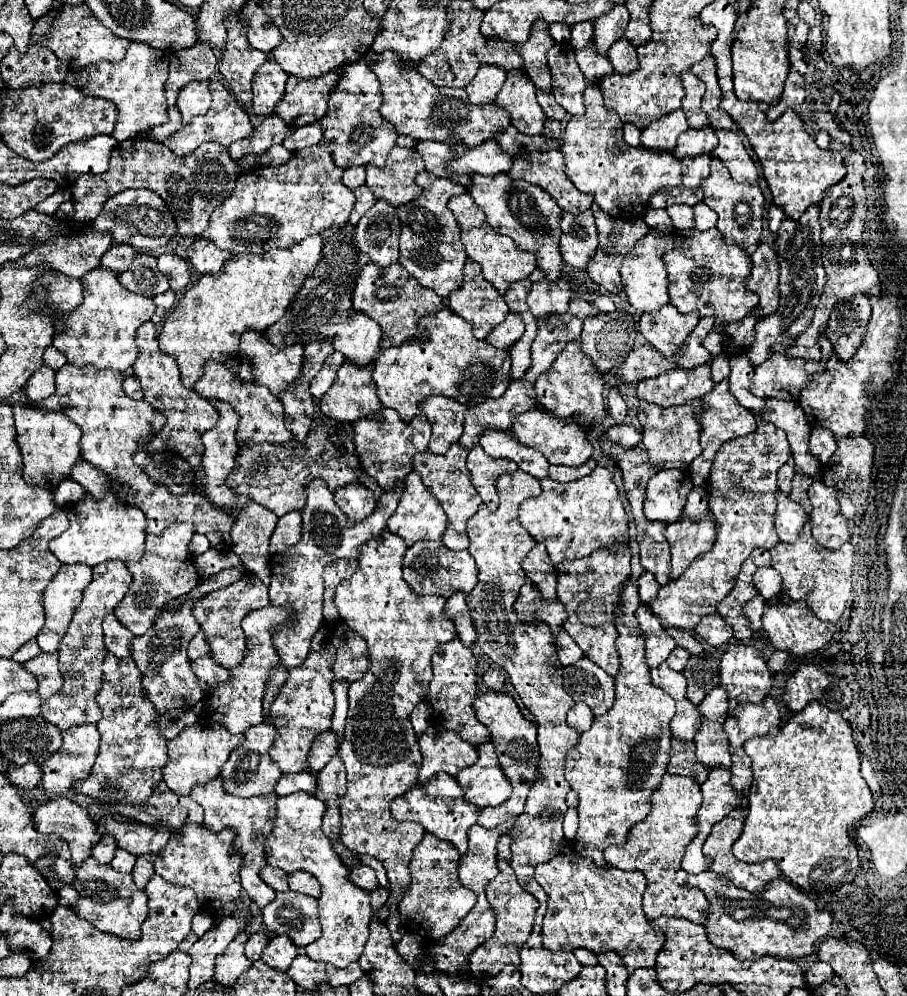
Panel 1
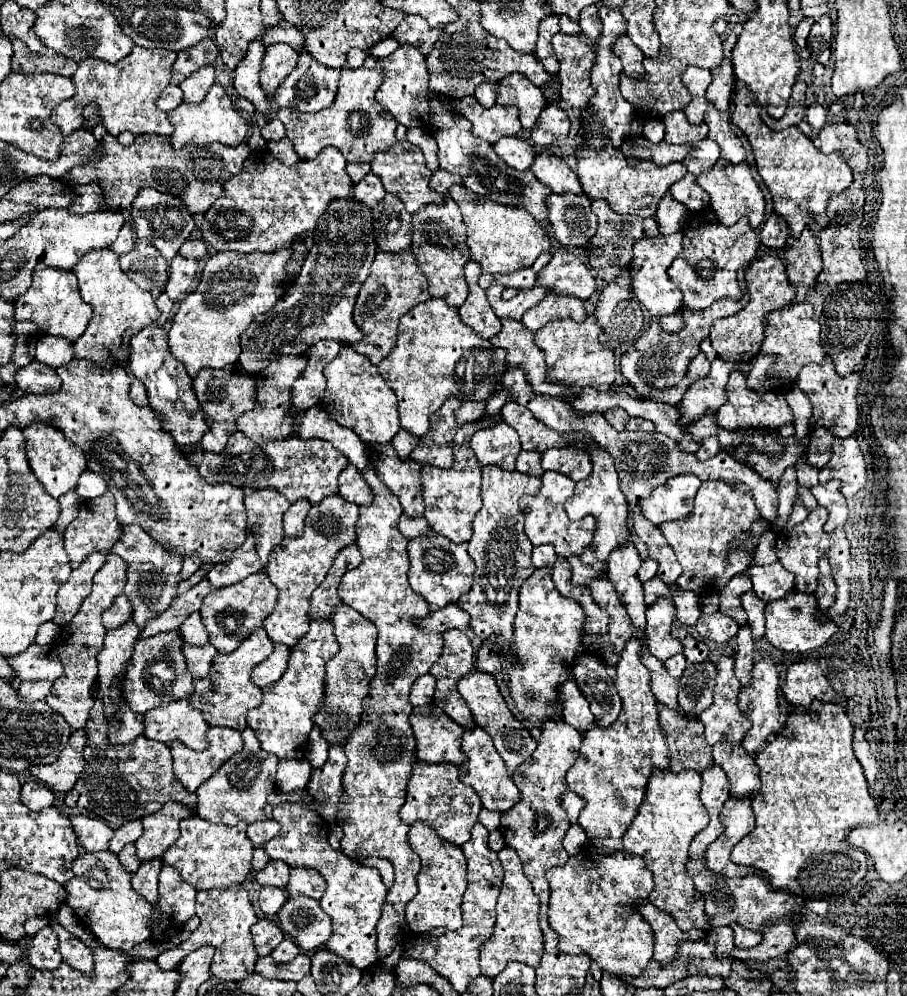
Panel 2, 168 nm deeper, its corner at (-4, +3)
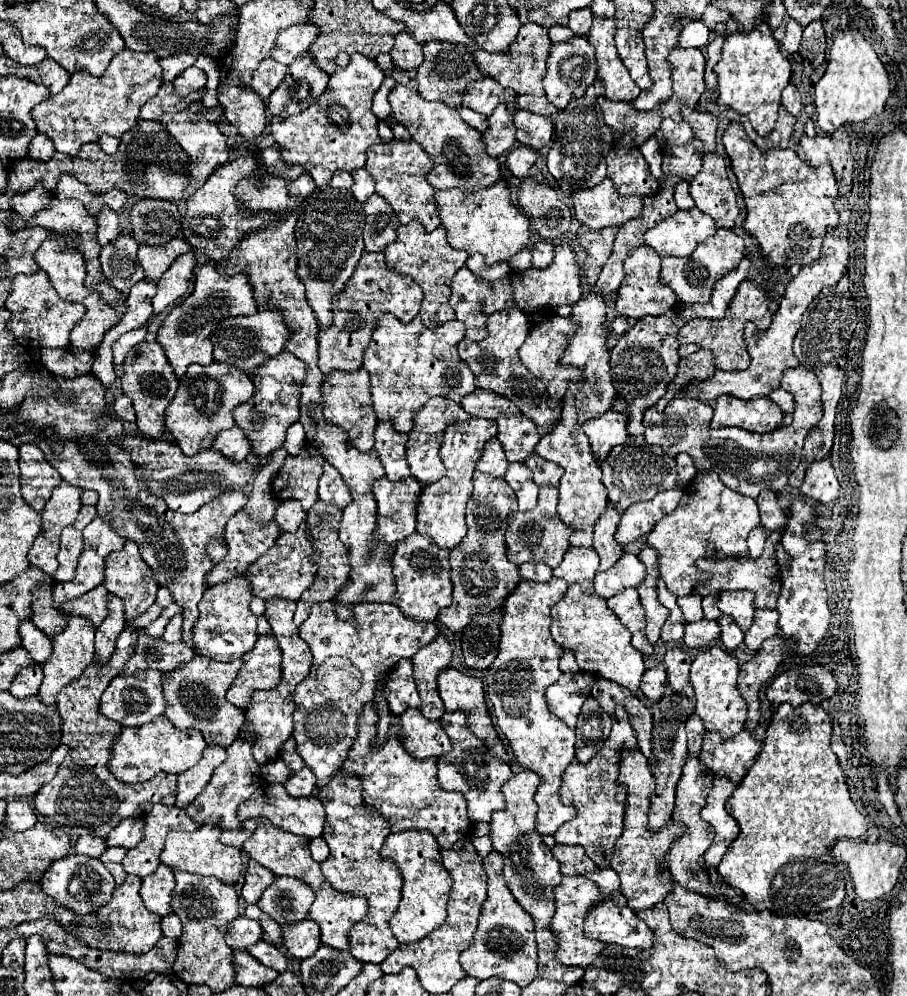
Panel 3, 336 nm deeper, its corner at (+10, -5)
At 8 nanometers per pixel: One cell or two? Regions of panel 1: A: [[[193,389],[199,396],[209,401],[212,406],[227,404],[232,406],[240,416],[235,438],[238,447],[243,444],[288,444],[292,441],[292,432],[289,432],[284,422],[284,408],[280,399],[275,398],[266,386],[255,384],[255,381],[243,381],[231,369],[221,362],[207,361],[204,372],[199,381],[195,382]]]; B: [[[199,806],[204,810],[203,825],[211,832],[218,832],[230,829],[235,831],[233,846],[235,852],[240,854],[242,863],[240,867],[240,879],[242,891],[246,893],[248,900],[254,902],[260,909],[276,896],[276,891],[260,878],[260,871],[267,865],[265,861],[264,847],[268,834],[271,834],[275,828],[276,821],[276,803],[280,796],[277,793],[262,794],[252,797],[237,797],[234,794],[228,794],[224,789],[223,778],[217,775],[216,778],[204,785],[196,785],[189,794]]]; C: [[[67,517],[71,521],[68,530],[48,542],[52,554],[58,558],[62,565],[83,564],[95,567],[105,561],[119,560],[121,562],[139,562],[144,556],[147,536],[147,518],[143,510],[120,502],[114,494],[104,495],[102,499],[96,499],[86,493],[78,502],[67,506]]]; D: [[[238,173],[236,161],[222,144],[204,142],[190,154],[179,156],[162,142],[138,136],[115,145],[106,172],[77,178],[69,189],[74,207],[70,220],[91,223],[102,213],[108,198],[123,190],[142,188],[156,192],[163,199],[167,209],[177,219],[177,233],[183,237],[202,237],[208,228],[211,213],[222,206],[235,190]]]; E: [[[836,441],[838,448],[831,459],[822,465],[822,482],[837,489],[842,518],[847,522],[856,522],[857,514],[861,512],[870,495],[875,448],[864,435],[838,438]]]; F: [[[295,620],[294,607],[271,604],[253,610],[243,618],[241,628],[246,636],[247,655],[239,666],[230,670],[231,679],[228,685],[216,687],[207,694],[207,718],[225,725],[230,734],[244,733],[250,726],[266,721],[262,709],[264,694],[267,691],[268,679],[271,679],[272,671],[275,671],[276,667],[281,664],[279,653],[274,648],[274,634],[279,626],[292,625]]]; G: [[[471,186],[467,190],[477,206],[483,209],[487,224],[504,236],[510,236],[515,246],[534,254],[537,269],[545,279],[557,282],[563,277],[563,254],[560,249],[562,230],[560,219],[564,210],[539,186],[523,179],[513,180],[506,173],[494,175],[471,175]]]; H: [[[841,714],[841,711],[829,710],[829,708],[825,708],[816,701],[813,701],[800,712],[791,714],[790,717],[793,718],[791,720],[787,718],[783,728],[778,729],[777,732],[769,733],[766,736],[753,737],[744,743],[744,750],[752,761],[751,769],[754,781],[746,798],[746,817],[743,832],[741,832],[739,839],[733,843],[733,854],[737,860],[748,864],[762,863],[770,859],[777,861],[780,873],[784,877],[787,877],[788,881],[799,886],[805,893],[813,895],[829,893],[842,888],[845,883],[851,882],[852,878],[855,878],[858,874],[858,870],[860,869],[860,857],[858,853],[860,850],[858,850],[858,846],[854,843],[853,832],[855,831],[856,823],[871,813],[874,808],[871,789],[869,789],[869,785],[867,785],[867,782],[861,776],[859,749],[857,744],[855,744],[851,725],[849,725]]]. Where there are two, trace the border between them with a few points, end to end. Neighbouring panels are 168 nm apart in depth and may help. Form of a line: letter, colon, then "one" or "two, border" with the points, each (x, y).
A: one
B: one
C: one
D: one
E: one
F: one
G: one
H: one

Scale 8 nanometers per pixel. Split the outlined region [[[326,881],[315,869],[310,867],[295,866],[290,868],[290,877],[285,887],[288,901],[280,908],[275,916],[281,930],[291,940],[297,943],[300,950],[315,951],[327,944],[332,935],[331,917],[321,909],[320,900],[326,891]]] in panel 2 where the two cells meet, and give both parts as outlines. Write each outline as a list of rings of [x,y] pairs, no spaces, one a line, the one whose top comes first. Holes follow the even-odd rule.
[[[295,866],[290,868],[290,877],[285,890],[288,898],[304,895],[304,897],[321,900],[326,887],[326,881],[318,871],[310,867]]]
[[[304,895],[288,898],[275,920],[300,950],[318,950],[332,935],[331,917],[321,909],[320,900]]]

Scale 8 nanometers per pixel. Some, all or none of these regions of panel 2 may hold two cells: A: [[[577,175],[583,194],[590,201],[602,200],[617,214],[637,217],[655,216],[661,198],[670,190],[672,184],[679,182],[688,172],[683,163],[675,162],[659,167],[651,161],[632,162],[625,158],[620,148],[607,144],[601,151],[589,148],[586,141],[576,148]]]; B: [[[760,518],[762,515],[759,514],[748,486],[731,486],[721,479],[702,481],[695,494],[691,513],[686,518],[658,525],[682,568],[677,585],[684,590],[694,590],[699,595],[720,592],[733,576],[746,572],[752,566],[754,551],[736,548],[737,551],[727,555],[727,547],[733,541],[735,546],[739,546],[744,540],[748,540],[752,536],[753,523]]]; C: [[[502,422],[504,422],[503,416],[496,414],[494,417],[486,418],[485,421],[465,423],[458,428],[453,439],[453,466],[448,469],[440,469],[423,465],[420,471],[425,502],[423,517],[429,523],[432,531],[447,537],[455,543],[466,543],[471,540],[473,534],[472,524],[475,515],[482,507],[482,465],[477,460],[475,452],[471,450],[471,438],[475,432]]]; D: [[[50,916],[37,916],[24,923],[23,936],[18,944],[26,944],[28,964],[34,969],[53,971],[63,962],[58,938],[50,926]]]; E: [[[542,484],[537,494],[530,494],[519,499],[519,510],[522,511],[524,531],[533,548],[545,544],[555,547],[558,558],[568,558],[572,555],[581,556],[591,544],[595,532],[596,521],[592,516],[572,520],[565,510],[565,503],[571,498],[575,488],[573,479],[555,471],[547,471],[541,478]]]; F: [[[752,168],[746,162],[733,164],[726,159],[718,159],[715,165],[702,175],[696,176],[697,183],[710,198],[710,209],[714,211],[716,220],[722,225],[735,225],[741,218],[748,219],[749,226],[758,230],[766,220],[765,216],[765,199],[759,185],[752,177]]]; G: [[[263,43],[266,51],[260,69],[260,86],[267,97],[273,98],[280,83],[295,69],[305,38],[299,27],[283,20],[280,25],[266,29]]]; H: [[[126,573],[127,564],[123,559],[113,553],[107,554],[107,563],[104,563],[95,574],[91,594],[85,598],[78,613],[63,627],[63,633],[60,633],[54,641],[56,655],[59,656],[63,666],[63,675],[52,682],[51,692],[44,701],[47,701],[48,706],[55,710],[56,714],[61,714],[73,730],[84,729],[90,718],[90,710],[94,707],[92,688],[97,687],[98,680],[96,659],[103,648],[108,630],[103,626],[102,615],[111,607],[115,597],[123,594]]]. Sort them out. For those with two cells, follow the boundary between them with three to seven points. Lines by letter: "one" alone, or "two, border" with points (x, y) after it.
A: one
B: one
C: one
D: two, border (49, 925), (43, 926), (32, 936), (23, 935)
E: one
F: one
G: two, border (266, 46), (275, 42), (284, 42), (298, 51)
H: one

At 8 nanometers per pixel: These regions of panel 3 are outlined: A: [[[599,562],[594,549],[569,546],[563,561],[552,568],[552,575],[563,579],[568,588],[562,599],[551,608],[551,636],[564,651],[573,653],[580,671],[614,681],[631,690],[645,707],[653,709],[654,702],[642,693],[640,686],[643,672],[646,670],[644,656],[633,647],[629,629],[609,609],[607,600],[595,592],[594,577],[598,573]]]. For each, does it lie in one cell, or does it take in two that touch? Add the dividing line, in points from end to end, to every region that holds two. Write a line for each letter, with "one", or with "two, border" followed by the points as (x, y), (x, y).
A: one

